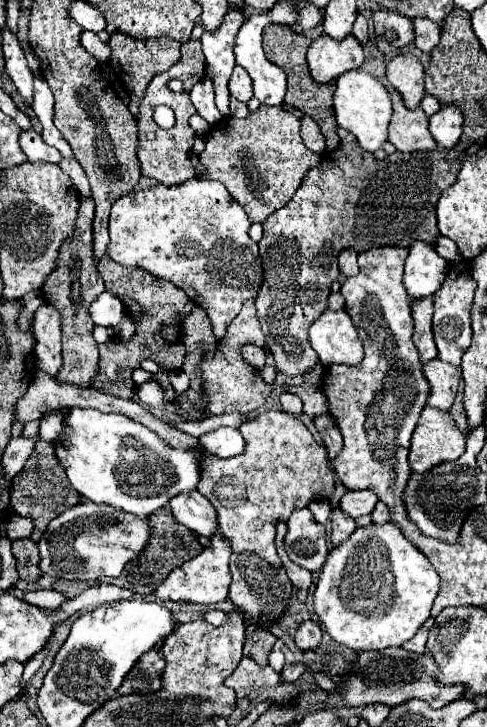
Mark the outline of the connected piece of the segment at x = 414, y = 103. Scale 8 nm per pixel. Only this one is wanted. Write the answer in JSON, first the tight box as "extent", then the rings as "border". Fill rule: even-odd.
{"extent":[387,53,425,109],"border":[[[401,53],[387,65],[387,79],[401,93],[407,109],[417,109],[425,95],[423,73],[421,61],[411,53]]]}

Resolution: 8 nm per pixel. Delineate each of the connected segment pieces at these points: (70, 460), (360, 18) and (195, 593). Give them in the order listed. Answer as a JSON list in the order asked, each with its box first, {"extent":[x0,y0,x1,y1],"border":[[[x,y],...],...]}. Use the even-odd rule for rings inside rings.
[{"extent":[53,407,245,517],"border":[[[73,407],[67,411],[63,419],[63,431],[59,433],[53,445],[55,445],[55,455],[59,459],[59,465],[63,467],[69,483],[81,497],[91,499],[95,503],[117,507],[119,511],[127,511],[133,515],[145,515],[145,517],[149,517],[153,511],[161,507],[167,507],[173,497],[197,489],[197,483],[201,481],[201,455],[203,453],[229,459],[229,457],[241,455],[241,451],[245,449],[239,429],[233,429],[233,427],[219,427],[217,431],[201,435],[199,447],[195,451],[195,449],[185,449],[185,447],[171,447],[157,433],[143,427],[141,423],[135,423],[133,419],[125,415],[103,413],[99,409],[79,409],[79,407]]]},{"extent":[353,15,367,43],"border":[[[357,15],[357,21],[355,21],[355,25],[353,25],[353,37],[357,37],[357,41],[359,43],[367,43],[367,19],[365,19],[365,15]]]},{"extent":[155,529,231,605],"border":[[[215,529],[211,543],[203,547],[203,551],[183,563],[181,567],[173,569],[169,577],[163,581],[163,585],[155,591],[155,595],[163,601],[189,601],[189,603],[201,603],[201,605],[211,605],[211,603],[221,603],[227,599],[229,583],[231,583],[231,573],[229,573],[229,557],[231,557],[231,545],[225,539],[221,529]]]}]

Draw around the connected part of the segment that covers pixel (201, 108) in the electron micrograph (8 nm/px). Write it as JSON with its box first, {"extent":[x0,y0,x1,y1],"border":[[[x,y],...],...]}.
{"extent":[191,79,223,125],"border":[[[203,79],[199,81],[193,89],[191,89],[191,103],[195,105],[197,113],[209,123],[215,125],[219,123],[223,117],[215,107],[215,89],[213,89],[213,81],[211,79]]]}

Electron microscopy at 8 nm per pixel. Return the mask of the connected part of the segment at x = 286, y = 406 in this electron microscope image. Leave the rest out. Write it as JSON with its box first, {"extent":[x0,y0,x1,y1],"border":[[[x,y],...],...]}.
{"extent":[281,391,303,415],"border":[[[289,391],[281,393],[281,407],[283,407],[283,411],[287,411],[287,413],[291,413],[291,415],[301,415],[301,413],[303,413],[303,403],[301,403],[301,399],[299,399],[297,395],[289,393]]]}

